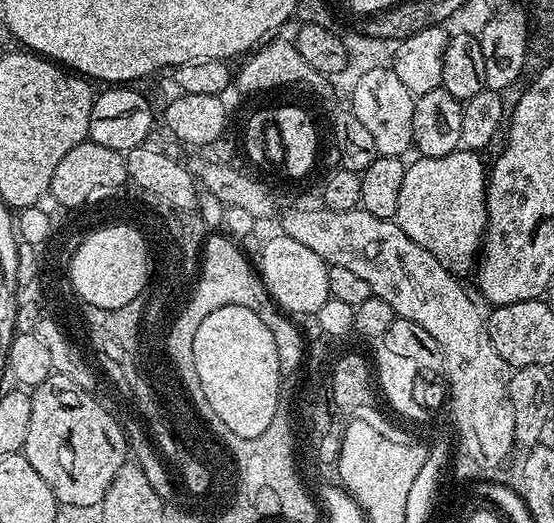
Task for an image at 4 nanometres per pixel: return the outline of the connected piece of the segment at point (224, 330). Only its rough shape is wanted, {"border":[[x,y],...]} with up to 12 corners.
{"border":[[244,306],[200,322],[204,398],[240,438],[267,429],[284,381],[268,326]]}

